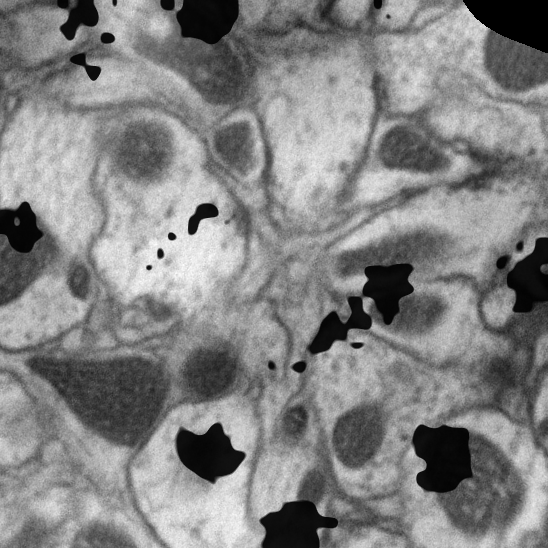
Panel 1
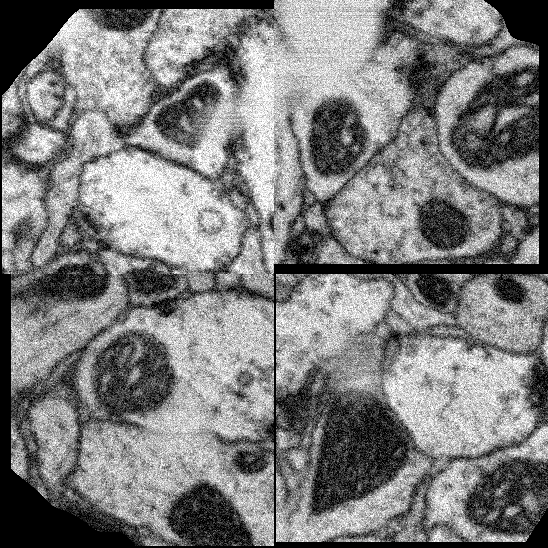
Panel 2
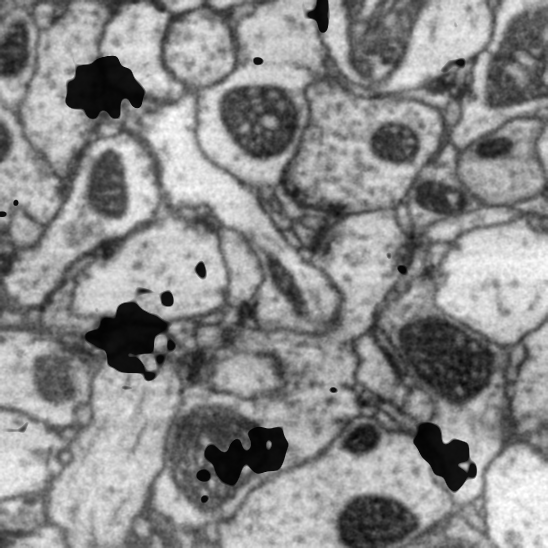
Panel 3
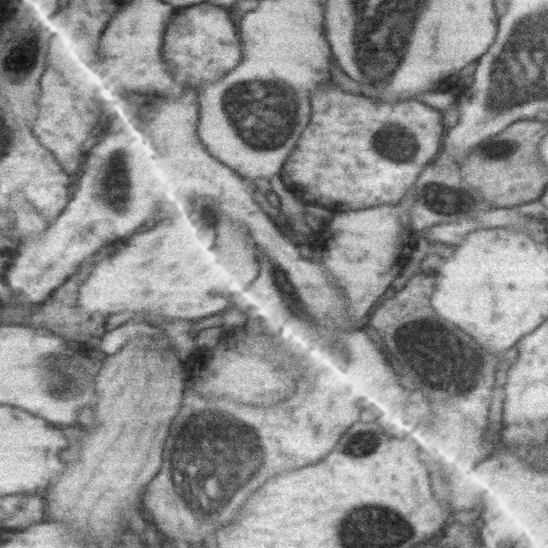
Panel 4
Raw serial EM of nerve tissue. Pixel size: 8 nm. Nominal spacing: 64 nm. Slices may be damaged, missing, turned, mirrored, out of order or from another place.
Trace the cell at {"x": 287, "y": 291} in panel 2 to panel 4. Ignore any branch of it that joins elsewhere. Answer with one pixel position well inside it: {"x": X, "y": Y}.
{"x": 243, "y": 254}

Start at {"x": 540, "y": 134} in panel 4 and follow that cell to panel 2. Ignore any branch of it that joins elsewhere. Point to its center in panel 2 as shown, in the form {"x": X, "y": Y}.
{"x": 508, "y": 311}

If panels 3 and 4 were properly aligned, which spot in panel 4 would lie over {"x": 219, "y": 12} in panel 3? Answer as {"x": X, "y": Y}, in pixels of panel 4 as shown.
{"x": 223, "y": 6}

